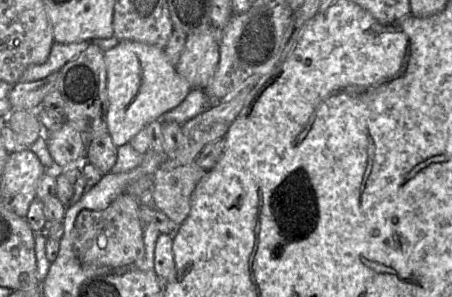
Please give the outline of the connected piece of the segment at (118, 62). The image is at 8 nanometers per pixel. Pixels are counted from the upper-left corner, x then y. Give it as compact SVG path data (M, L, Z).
M119 41L115 47L104 52L104 61L107 71L108 134L117 147L129 144L147 125L159 121L166 112L179 106L192 89L188 81L168 60L164 49L157 46L135 41Z

